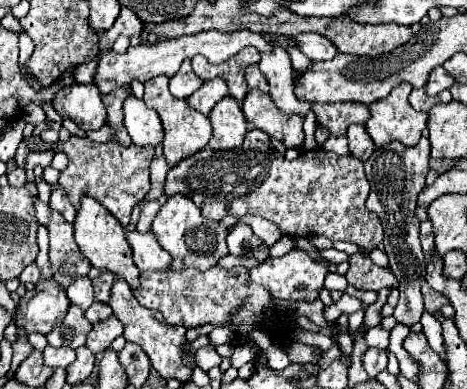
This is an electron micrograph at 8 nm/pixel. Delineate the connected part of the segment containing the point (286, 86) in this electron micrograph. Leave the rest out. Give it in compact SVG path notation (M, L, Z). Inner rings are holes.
M263 34L265 40L269 40L269 44L273 46L271 54L261 54L261 64L259 70L261 74L267 78L269 86L271 86L271 98L277 104L277 108L281 108L287 114L301 114L305 116L311 108L311 104L307 102L299 102L293 94L295 88L295 74L293 74L293 66L289 60L289 54L277 44L277 40L271 34Z

